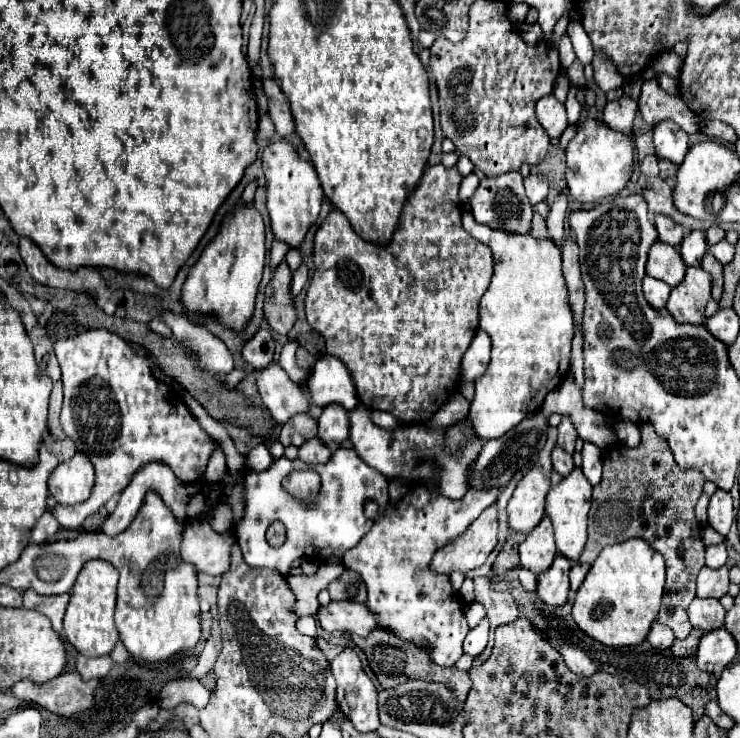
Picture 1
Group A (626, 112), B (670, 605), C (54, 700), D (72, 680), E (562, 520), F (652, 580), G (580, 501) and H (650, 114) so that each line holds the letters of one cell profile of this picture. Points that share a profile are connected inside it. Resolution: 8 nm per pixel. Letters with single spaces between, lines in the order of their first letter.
A
B
C D
E G
F
H

